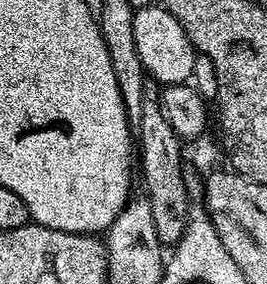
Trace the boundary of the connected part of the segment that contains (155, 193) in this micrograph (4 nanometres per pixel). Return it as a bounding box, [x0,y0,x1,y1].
[137,85,192,245]

